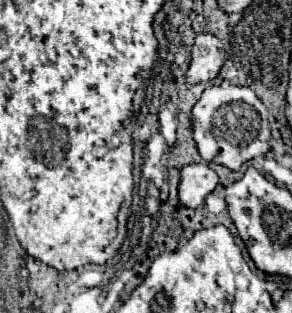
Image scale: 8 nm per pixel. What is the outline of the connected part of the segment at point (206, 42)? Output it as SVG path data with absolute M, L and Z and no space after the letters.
M198 33L192 45L192 61L186 73L188 83L212 81L224 63L222 43L212 33Z

